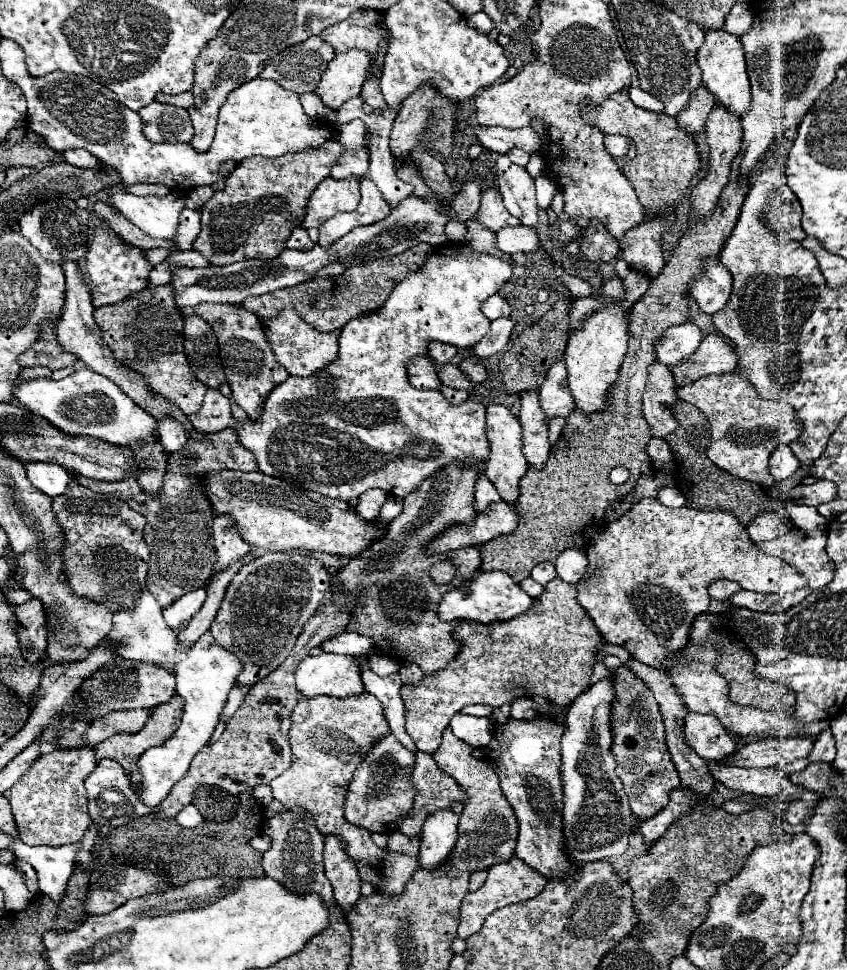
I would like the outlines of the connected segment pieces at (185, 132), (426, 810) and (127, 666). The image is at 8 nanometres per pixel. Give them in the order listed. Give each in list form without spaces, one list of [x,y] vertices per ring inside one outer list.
[[[151,102],[139,110],[143,122],[143,134],[151,142],[189,142],[193,136],[191,120],[185,108],[175,108],[171,104]]]
[[[417,752],[415,756],[417,756],[413,770],[413,786],[417,790],[415,806],[409,812],[409,816],[399,824],[399,832],[403,832],[405,836],[419,836],[423,818],[427,818],[431,812],[439,808],[451,808],[453,802],[463,804],[463,800],[467,800],[463,796],[463,790],[459,790],[459,784],[455,784],[453,778],[441,772],[429,754]]]
[[[111,660],[91,676],[83,680],[79,690],[73,696],[73,702],[63,706],[55,718],[71,716],[77,724],[83,726],[71,726],[69,730],[63,730],[55,744],[59,748],[83,748],[85,746],[85,730],[87,722],[93,722],[97,718],[107,716],[115,710],[129,710],[129,708],[155,708],[175,696],[175,672],[161,664],[149,664],[149,662],[135,662],[135,660]]]

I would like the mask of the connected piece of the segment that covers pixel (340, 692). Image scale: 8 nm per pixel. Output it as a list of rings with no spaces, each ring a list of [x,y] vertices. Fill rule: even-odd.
[[[339,654],[307,656],[295,670],[295,684],[303,696],[347,698],[363,692],[359,660]]]

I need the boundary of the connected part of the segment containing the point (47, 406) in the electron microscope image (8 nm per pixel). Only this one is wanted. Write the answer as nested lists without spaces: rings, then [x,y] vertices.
[[[89,368],[77,370],[63,380],[35,378],[19,380],[15,388],[17,400],[31,410],[31,414],[45,418],[51,426],[69,436],[101,438],[117,446],[135,446],[139,440],[157,436],[157,420],[139,408],[115,382],[91,372]]]

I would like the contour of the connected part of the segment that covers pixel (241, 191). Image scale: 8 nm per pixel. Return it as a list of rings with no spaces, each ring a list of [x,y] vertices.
[[[327,140],[319,148],[301,150],[301,152],[289,152],[279,158],[259,158],[251,156],[247,160],[241,160],[235,170],[227,176],[225,188],[217,190],[209,202],[203,204],[201,212],[201,232],[197,240],[193,242],[193,250],[201,252],[207,260],[211,260],[213,266],[227,266],[239,260],[271,260],[277,258],[285,250],[287,236],[291,236],[293,228],[299,226],[301,218],[305,216],[307,202],[317,188],[317,184],[329,176],[333,162],[341,156],[343,146],[335,140]]]

